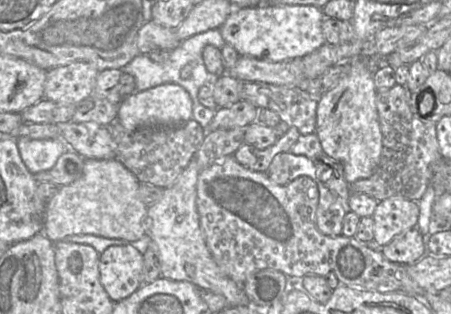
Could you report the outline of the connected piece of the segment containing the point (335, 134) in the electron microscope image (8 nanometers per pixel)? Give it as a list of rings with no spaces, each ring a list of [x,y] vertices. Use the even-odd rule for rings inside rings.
[[[369,59],[345,60],[351,62],[349,73],[318,99],[315,133],[323,152],[342,164],[349,184],[373,175],[379,165],[383,147],[376,105],[377,88]]]

